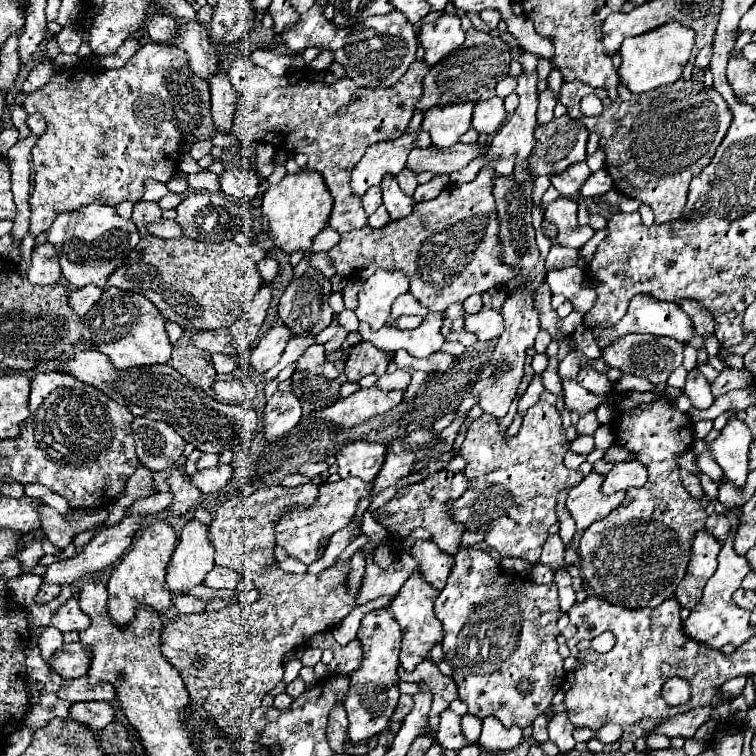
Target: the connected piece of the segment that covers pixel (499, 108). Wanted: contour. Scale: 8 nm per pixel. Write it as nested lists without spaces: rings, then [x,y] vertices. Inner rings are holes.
[[[490,98],[486,102],[476,104],[472,126],[482,134],[494,134],[506,120],[506,109],[502,98]]]

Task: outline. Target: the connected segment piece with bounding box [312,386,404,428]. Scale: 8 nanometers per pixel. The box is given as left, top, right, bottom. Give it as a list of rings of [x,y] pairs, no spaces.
[[[378,386],[360,388],[348,398],[338,400],[322,412],[316,412],[314,420],[326,420],[338,428],[352,428],[378,414],[388,412],[404,398],[404,390],[380,390]]]

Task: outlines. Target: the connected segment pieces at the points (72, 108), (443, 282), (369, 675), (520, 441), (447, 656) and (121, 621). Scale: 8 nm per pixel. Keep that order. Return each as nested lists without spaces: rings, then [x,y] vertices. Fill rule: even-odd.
[[[162,42],[162,44],[146,44],[142,46],[132,58],[130,62],[126,62],[126,66],[118,68],[118,70],[98,70],[98,68],[88,68],[88,66],[74,66],[74,68],[64,68],[62,72],[54,74],[50,78],[48,84],[44,84],[42,88],[30,92],[24,100],[24,110],[26,112],[40,112],[46,118],[48,130],[38,138],[36,146],[32,148],[32,164],[34,164],[34,192],[30,196],[30,210],[32,210],[32,218],[30,218],[30,232],[32,234],[40,234],[46,232],[50,228],[50,224],[54,222],[54,218],[62,212],[72,212],[72,210],[80,210],[84,206],[88,206],[90,202],[104,202],[110,206],[118,206],[124,200],[132,200],[138,202],[142,200],[142,192],[144,192],[144,182],[148,178],[158,180],[158,182],[168,182],[176,170],[178,170],[178,156],[180,156],[180,148],[182,142],[196,142],[196,140],[212,140],[218,130],[214,130],[214,122],[210,118],[210,86],[208,80],[198,78],[196,74],[192,74],[190,66],[188,66],[188,58],[184,54],[184,50],[176,48],[172,42]]]
[[[504,158],[490,162],[490,166],[484,166],[480,174],[462,186],[450,184],[446,186],[434,200],[418,202],[410,216],[390,222],[388,226],[376,230],[370,226],[364,226],[360,230],[352,230],[342,234],[342,240],[338,246],[334,246],[328,256],[334,260],[336,274],[355,280],[358,278],[367,279],[378,270],[400,270],[410,278],[410,292],[412,296],[424,304],[430,312],[444,312],[450,304],[464,302],[472,294],[484,294],[486,290],[494,286],[502,286],[510,282],[520,268],[514,268],[510,264],[502,262],[502,244],[498,242],[498,210],[494,206],[492,186],[494,178],[514,174],[514,160],[516,158]]]
[[[378,608],[368,612],[362,618],[360,630],[358,630],[358,642],[362,644],[364,660],[356,672],[350,674],[350,690],[346,694],[344,706],[348,712],[348,740],[352,744],[360,744],[382,730],[386,730],[390,716],[396,710],[400,688],[398,688],[398,654],[402,644],[402,630],[398,630],[398,622],[394,622],[394,616],[386,608]]]
[[[542,400],[534,404],[524,416],[520,432],[510,440],[504,440],[504,430],[496,424],[494,416],[488,416],[488,414],[480,416],[470,424],[466,440],[462,442],[462,448],[460,448],[460,456],[468,462],[464,474],[470,486],[462,498],[450,502],[450,512],[454,514],[454,520],[466,524],[466,530],[482,530],[486,534],[484,542],[500,556],[516,556],[530,564],[536,564],[540,560],[540,552],[546,542],[548,528],[552,524],[558,524],[556,502],[558,502],[560,490],[574,488],[584,478],[580,470],[568,470],[564,466],[562,460],[566,450],[568,450],[568,438],[564,436],[562,416],[554,408],[554,404],[548,404]]]
[[[464,548],[456,554],[456,564],[446,588],[436,600],[436,616],[444,626],[444,660],[454,668],[454,682],[460,700],[468,704],[468,714],[486,718],[494,716],[504,728],[532,726],[534,718],[550,708],[554,694],[566,680],[562,656],[558,654],[556,636],[560,634],[556,622],[562,616],[558,602],[558,588],[552,584],[536,584],[518,574],[506,572],[482,548]],[[520,680],[528,680],[532,690],[528,694],[518,690]]]
[[[154,522],[150,528],[142,532],[142,536],[132,544],[132,550],[128,550],[122,556],[122,562],[112,572],[108,580],[108,614],[114,626],[124,628],[128,626],[138,606],[150,606],[158,614],[166,614],[172,604],[172,594],[164,586],[166,578],[166,566],[170,562],[170,556],[176,546],[176,534],[170,524],[166,522]]]

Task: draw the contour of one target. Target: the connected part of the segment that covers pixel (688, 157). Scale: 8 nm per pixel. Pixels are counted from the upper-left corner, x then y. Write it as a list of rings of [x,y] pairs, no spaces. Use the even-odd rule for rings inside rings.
[[[676,80],[670,86],[646,94],[634,94],[626,86],[618,86],[618,100],[604,98],[602,88],[586,86],[584,82],[564,82],[558,100],[568,108],[570,118],[583,117],[580,100],[596,94],[604,110],[596,118],[582,118],[590,132],[600,136],[600,146],[606,154],[604,170],[612,176],[614,188],[628,198],[638,198],[654,210],[654,224],[666,224],[682,216],[688,186],[712,160],[726,130],[730,128],[730,110],[724,98],[700,80]],[[606,126],[614,134],[604,134]]]

